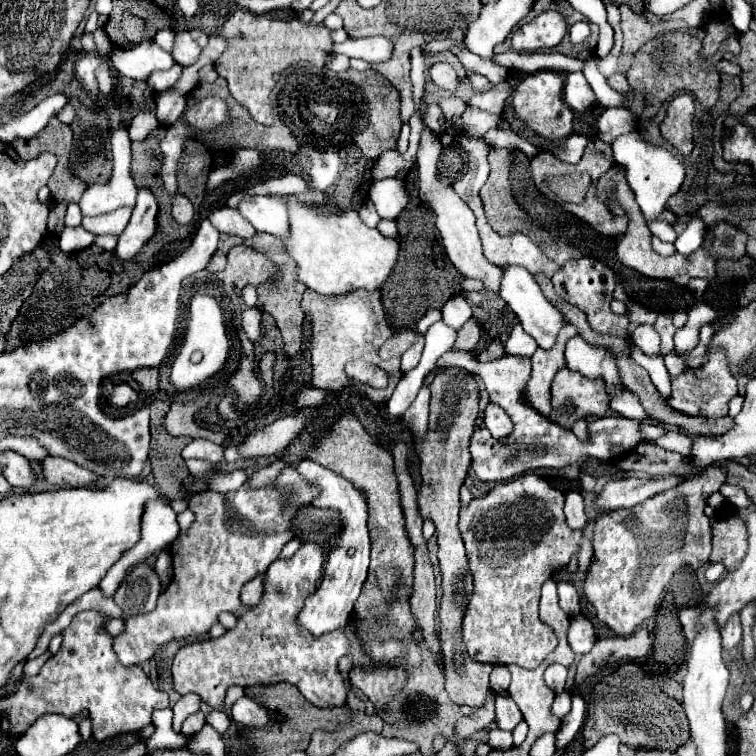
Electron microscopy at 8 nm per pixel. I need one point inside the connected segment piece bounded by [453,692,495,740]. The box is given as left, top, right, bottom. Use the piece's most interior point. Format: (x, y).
(481, 717)

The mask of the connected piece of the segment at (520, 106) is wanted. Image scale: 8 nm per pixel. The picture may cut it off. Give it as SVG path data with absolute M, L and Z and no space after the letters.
M543 70L521 80L511 96L517 116L547 142L559 142L573 132L573 110L563 100L563 86L565 86L563 74Z

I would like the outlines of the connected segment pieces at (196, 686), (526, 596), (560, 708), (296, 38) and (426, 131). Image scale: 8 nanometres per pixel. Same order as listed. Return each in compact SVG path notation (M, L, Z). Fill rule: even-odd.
M305 542L291 558L275 560L265 572L265 590L259 604L245 610L235 628L227 630L219 638L179 648L171 666L173 688L179 694L193 692L211 708L223 710L225 692L233 684L247 688L253 684L291 682L319 708L343 706L347 700L347 686L337 664L349 650L345 630L313 638L297 624L297 612L303 608L305 598L315 592L323 576L323 566L325 550L317 542Z
M523 474L517 480L501 482L487 494L475 496L459 512L459 532L465 542L474 589L463 618L463 640L467 652L475 662L487 664L519 664L523 668L537 668L543 658L555 650L555 634L537 616L539 596L543 582L559 568L567 566L577 550L581 550L581 566L587 570L591 564L591 542L581 530L571 530L565 524L563 494L551 488L537 474Z
M561 692L555 696L555 704L553 704L553 714L563 718L569 710L571 710L571 698L573 698L573 692Z
M239 8L221 28L223 34L233 36L237 32L244 37L231 38L227 50L223 52L223 56L215 62L215 70L219 72L221 78L227 80L231 96L241 106L245 106L249 110L249 114L253 116L255 122L259 124L273 124L273 114L271 114L271 90L276 85L273 77L275 72L285 70L287 66L300 62L293 67L304 64L301 60L309 62L311 66L323 68L325 56L331 52L331 30L327 30L325 26L307 26L305 22L301 22L299 18L293 20L277 20L271 18L267 14L253 14L245 8Z
M423 122L423 134L421 134L421 142L419 142L419 150L417 150L417 172L419 172L419 198L425 206L429 206L435 214L435 226L441 232L443 238L443 246L445 252L449 256L449 260L453 262L453 266L465 276L465 278L477 278L485 282L485 296L489 300L499 298L499 282L501 282L501 270L495 268L495 264L491 264L485 256L483 256L483 248L481 248L481 240L477 234L477 226L475 226L475 216L469 210L469 206L455 194L451 184L445 184L439 178L437 172L437 160L441 154L441 142L437 138L437 134L433 134L433 130Z

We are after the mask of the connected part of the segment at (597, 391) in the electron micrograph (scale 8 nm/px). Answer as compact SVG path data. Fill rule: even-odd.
M561 368L551 384L551 414L547 420L571 428L579 418L599 418L609 410L611 396L603 380L591 380Z

